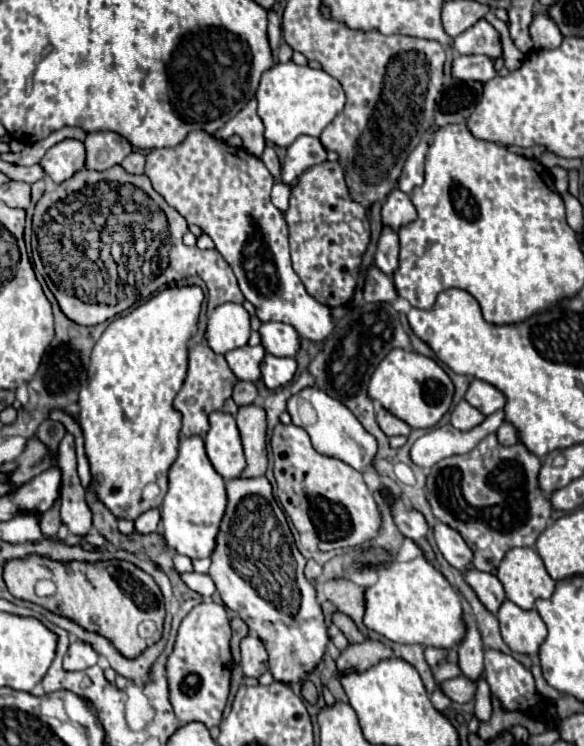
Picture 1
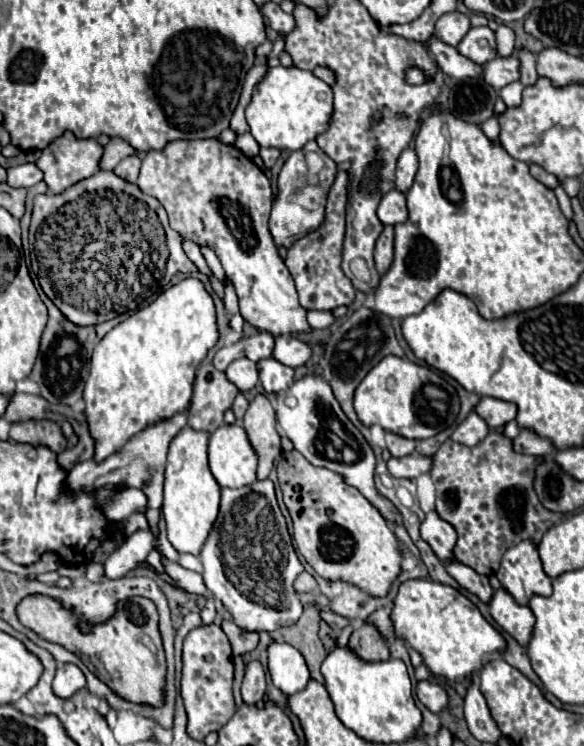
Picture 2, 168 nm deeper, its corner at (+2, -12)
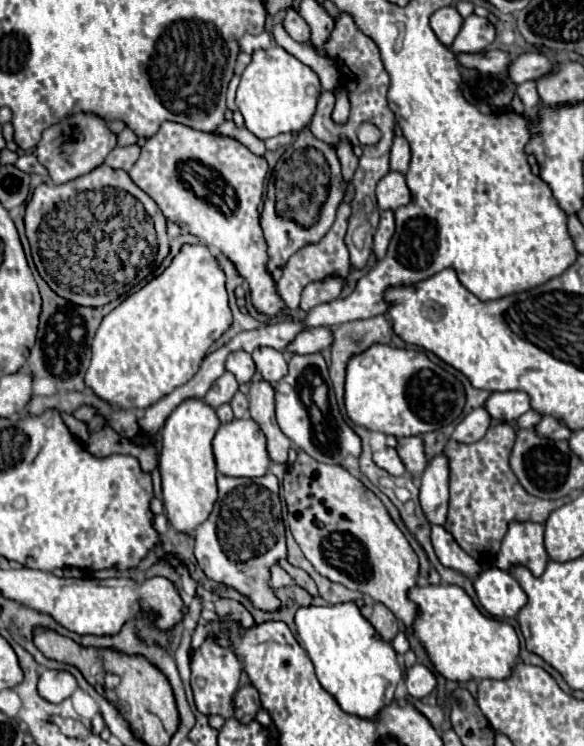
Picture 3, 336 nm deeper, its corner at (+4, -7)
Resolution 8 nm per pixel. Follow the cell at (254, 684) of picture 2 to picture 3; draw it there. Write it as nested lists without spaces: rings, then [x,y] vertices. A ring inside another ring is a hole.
[[[245,685],[235,695],[235,717],[241,719],[241,723],[249,723],[255,719],[259,705],[259,691],[253,685]]]

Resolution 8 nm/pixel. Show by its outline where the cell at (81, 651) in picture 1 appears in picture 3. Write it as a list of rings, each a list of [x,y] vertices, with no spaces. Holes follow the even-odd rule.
[[[47,669],[39,679],[39,695],[51,703],[61,703],[77,689],[77,681],[69,671]]]

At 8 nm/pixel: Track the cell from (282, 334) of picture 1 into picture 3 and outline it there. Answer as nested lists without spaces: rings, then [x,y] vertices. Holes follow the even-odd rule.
[[[315,327],[301,331],[287,347],[285,351],[291,355],[309,355],[317,353],[331,345],[331,329],[329,327]]]

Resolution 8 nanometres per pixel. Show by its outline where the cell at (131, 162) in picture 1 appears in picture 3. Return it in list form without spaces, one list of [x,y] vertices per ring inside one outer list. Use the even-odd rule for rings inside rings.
[[[129,145],[129,147],[115,147],[107,159],[105,165],[113,167],[113,169],[123,169],[123,171],[131,171],[131,167],[135,165],[135,161],[139,159],[139,147],[137,145]]]

